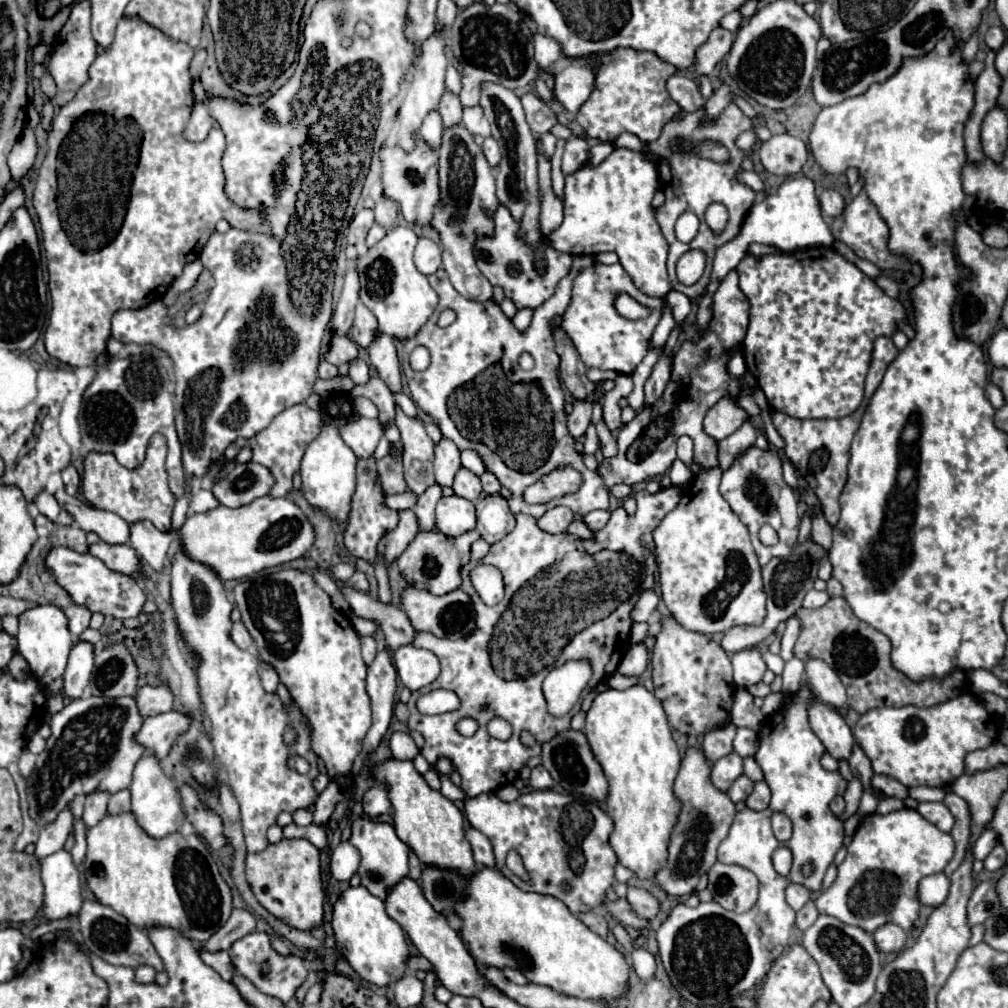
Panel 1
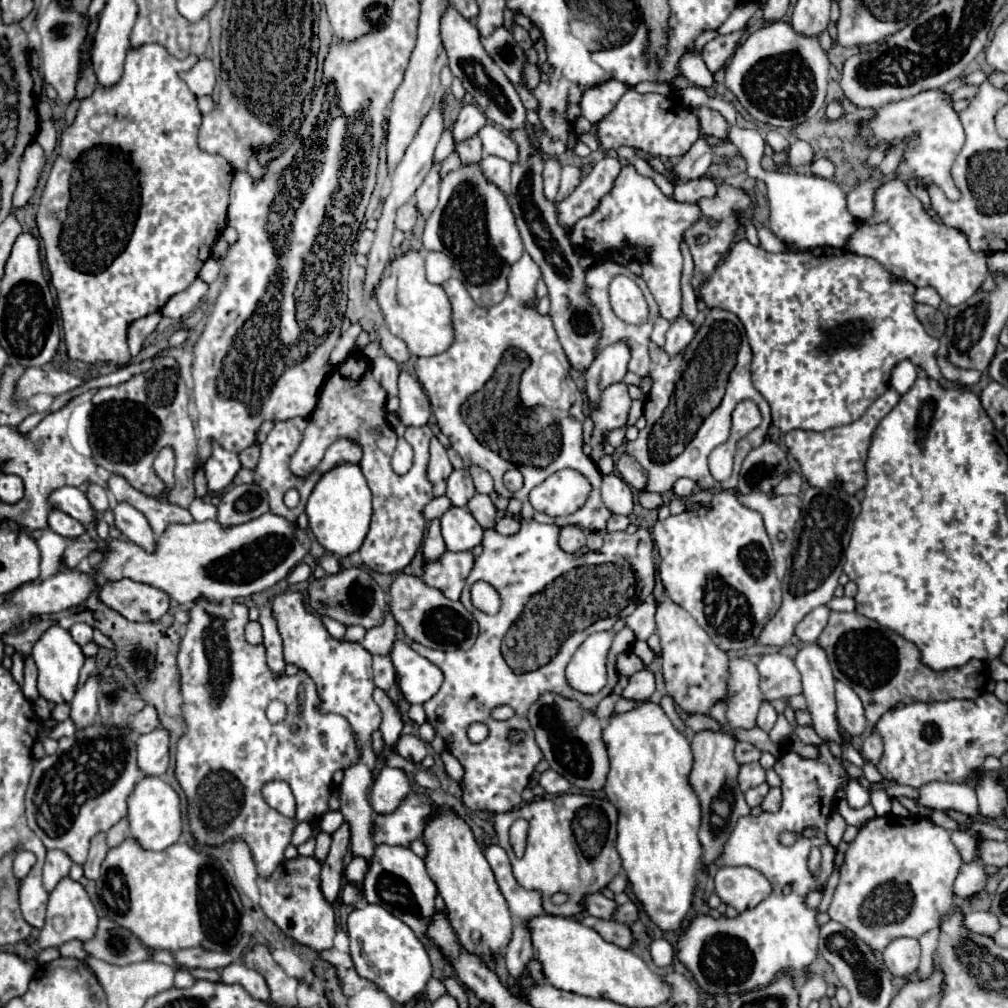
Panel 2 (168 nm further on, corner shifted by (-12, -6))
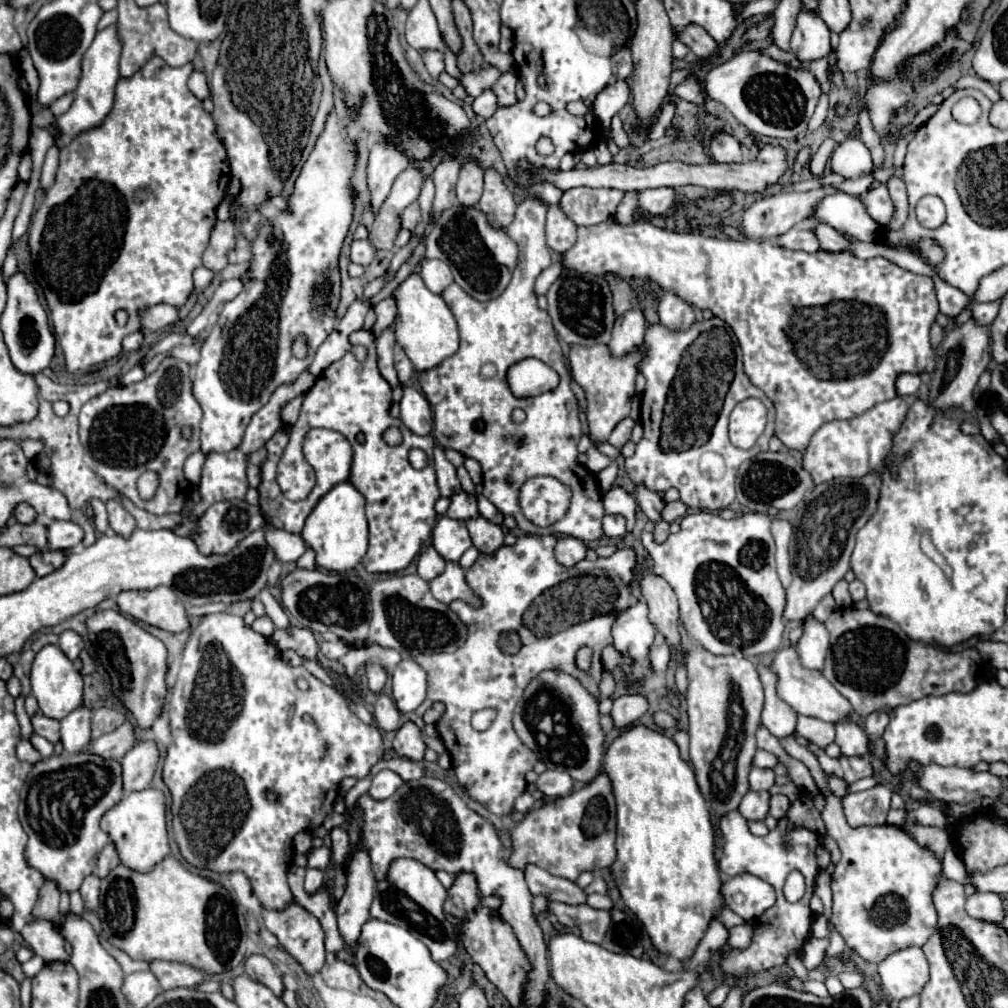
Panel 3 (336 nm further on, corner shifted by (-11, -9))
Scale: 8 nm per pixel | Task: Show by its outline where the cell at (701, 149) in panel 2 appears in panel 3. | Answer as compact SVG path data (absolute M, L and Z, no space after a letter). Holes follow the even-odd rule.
M661 187L641 191L637 205L643 215L661 215L671 207L671 203L673 203L673 189Z

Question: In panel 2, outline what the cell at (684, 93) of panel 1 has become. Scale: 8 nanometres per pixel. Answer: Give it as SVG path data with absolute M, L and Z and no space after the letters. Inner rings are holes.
M700 106L700 108L694 110L694 114L698 116L700 126L702 126L702 130L708 136L718 136L718 138L724 138L726 136L728 122L726 122L726 118L720 112L716 112L716 110L708 108L708 106Z

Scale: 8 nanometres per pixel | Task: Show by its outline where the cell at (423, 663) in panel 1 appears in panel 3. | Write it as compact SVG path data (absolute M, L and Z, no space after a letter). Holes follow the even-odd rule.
M403 659L395 667L391 683L393 683L393 701L397 709L403 713L415 711L427 695L427 673L413 659Z

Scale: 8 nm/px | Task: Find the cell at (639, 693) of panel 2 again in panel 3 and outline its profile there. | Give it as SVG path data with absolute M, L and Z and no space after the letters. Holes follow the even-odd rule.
M623 695L613 701L611 719L617 729L627 729L647 711L647 699L641 695Z

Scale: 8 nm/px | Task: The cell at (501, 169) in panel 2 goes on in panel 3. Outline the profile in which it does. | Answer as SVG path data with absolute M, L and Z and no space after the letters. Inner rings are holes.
M493 169L485 171L485 191L479 201L479 209L487 215L487 221L495 229L507 229L515 217L515 201L501 175Z

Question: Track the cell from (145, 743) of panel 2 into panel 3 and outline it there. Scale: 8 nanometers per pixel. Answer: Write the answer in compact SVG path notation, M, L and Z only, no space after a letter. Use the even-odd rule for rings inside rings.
M145 741L135 745L127 755L121 759L123 767L123 791L143 791L151 785L155 767L159 761L159 751L155 743Z

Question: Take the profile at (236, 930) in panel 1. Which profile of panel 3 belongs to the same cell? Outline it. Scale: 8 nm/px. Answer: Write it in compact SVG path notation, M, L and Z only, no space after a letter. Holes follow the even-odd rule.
M151 961L149 971L153 971L163 991L177 989L177 987L195 989L205 977L203 971L195 971L193 967L181 963L167 963L167 961Z

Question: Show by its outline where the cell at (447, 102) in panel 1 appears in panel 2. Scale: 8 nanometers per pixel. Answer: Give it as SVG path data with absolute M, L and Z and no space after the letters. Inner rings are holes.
M472 136L472 138L460 140L456 144L456 152L460 154L462 162L480 162L482 160L482 144L480 144L480 138L478 136Z

